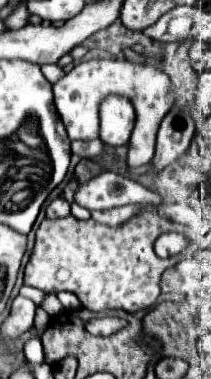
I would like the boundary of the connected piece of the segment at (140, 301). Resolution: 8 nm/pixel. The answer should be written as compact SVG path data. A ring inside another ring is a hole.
M55 198L47 206L47 218L37 228L33 254L25 266L25 284L43 292L73 292L79 296L81 304L93 312L107 308L137 312L149 308L161 294L161 274L195 252L191 244L187 246L187 252L179 254L175 260L161 260L153 250L155 240L165 232L179 232L185 236L189 232L185 226L169 222L151 210L141 212L119 228L109 228L93 220L83 222L69 216L69 206L71 204L65 198Z

